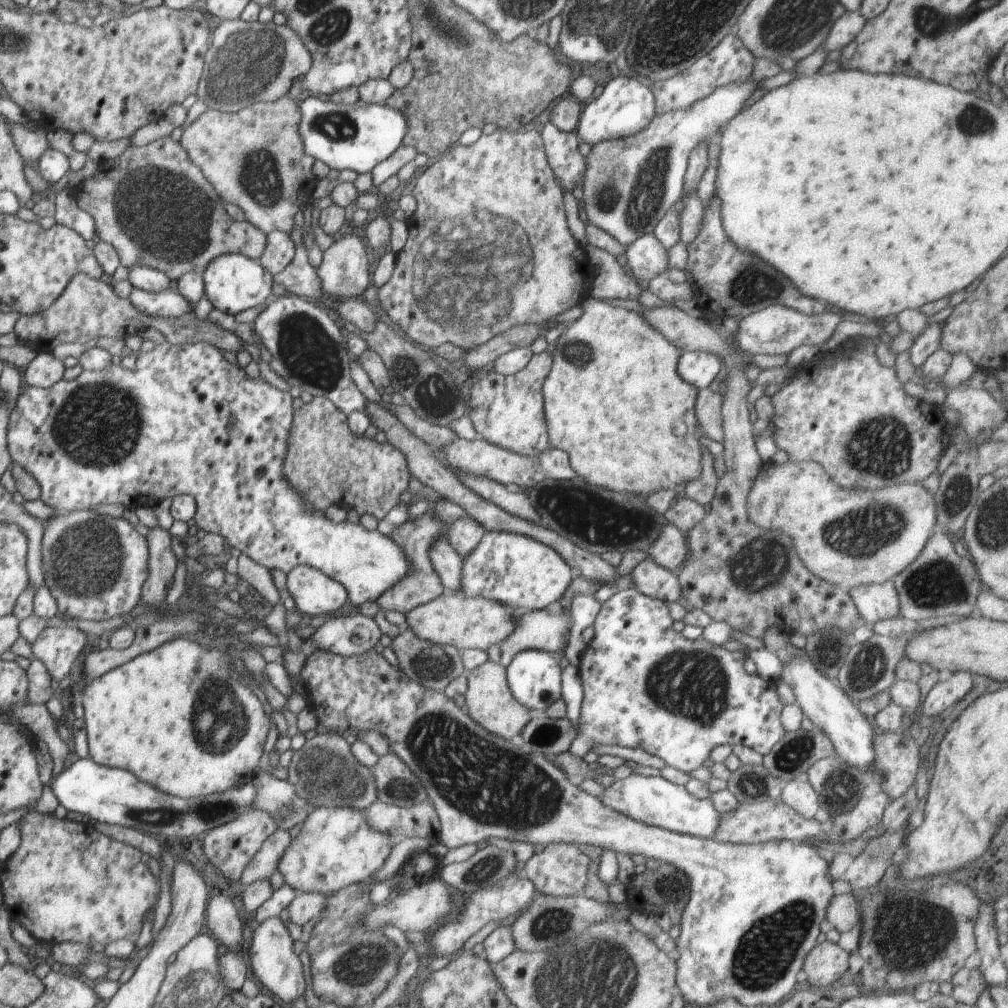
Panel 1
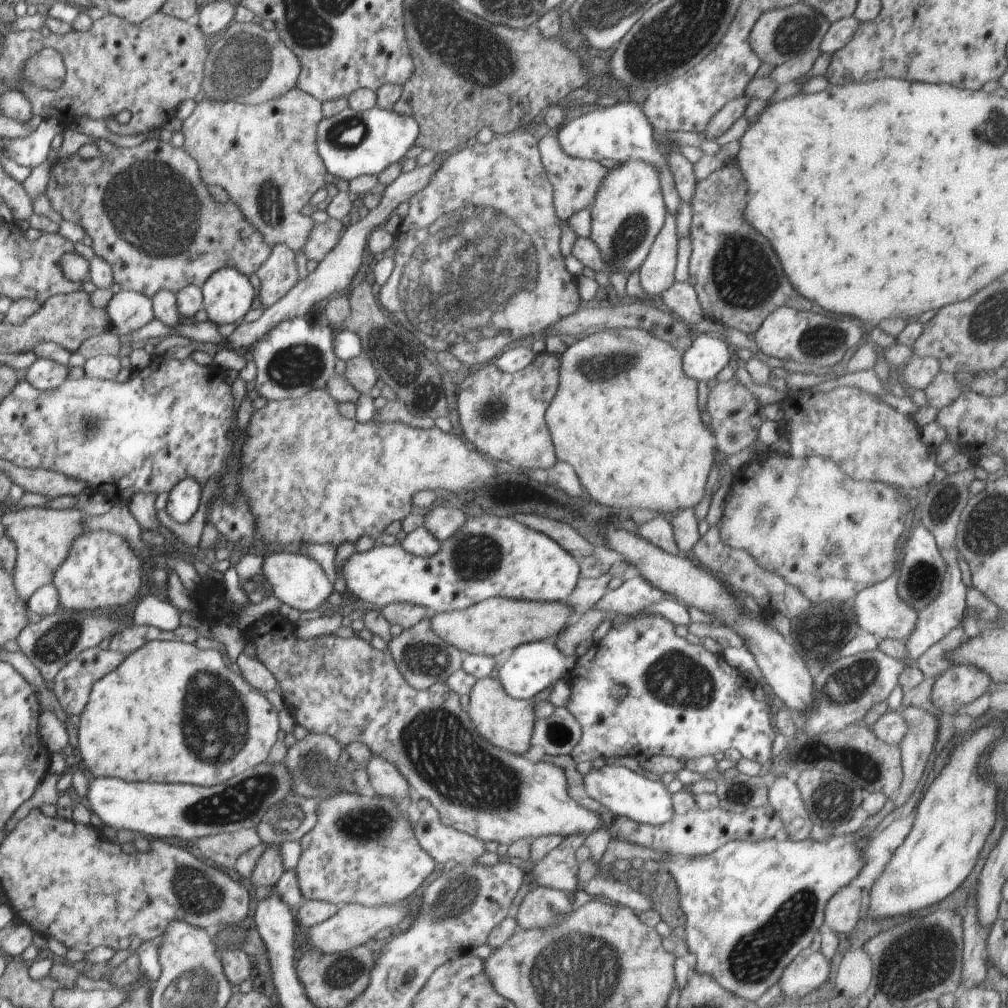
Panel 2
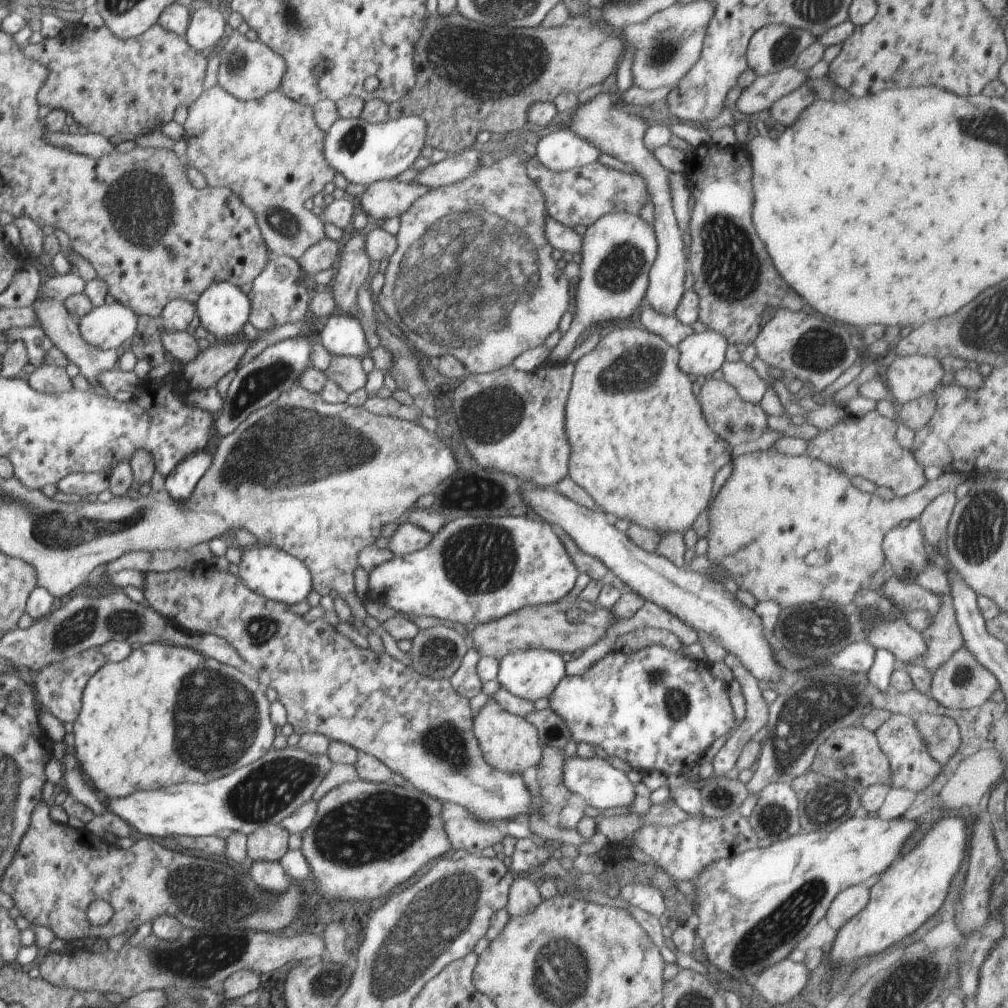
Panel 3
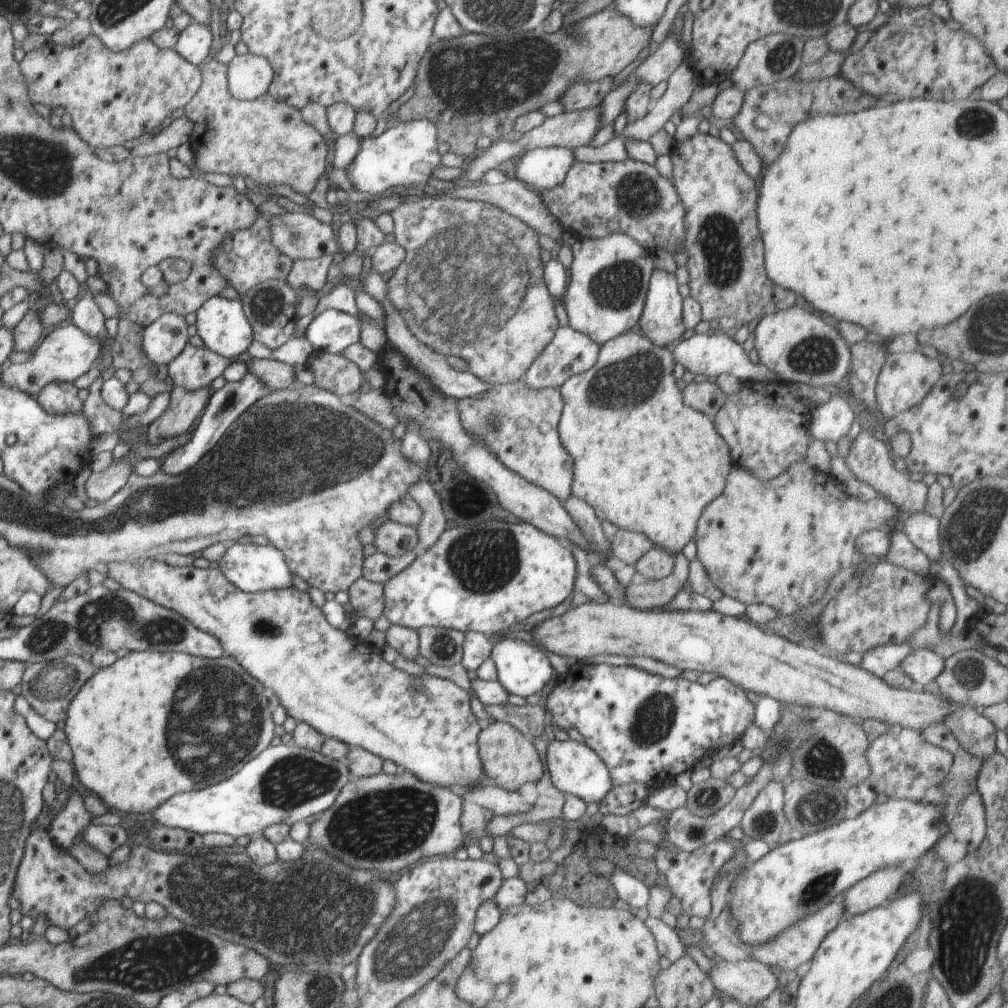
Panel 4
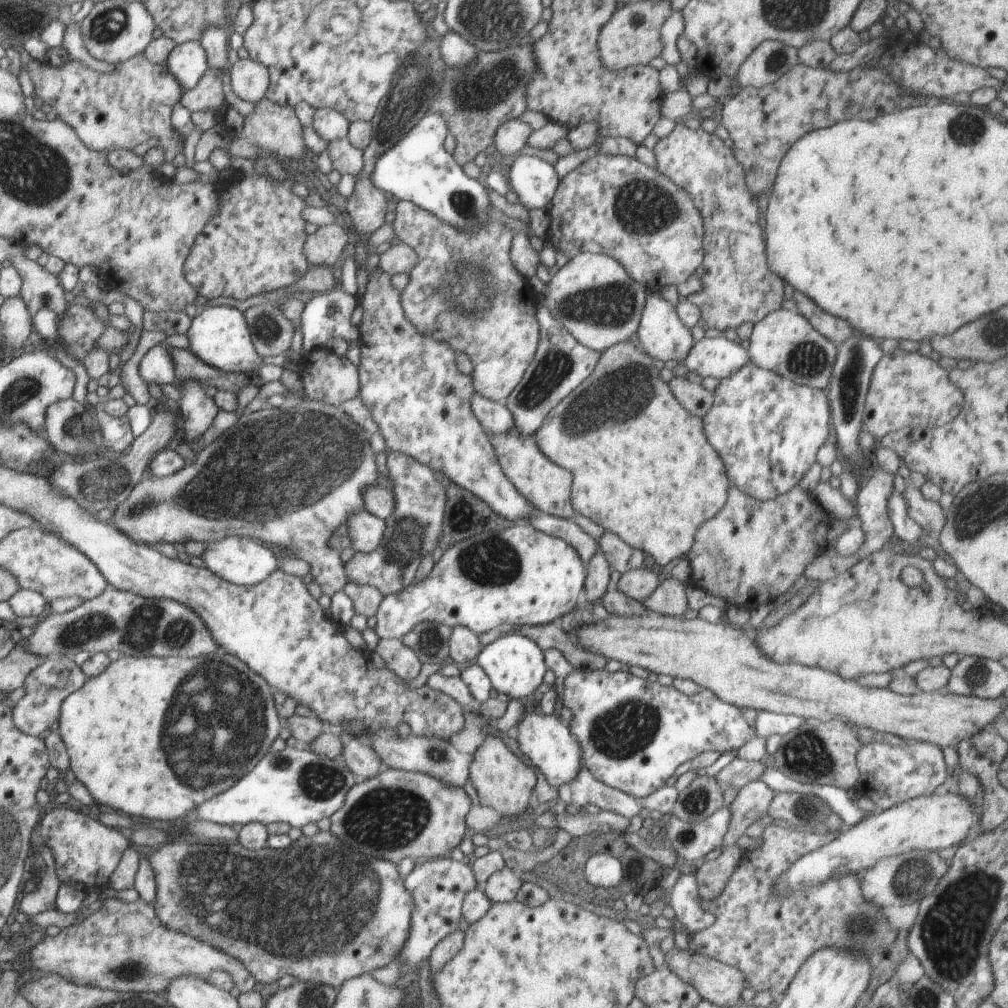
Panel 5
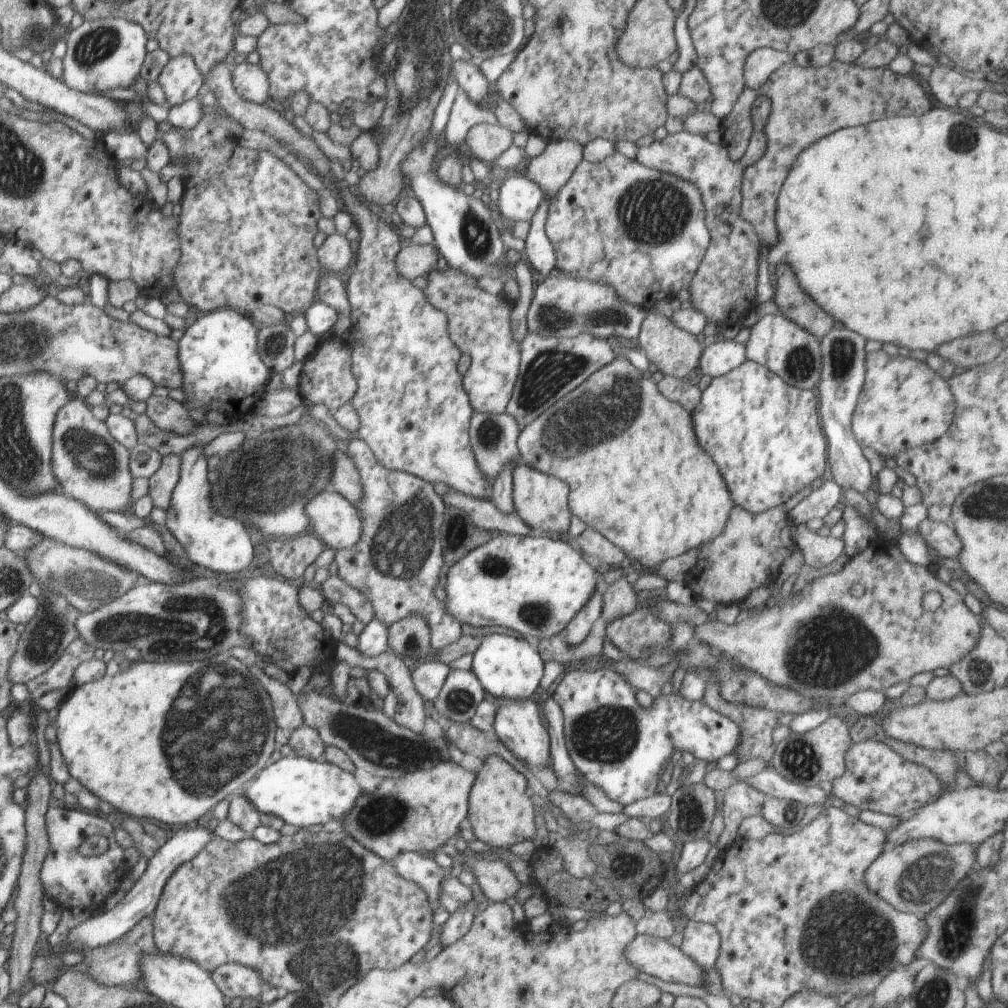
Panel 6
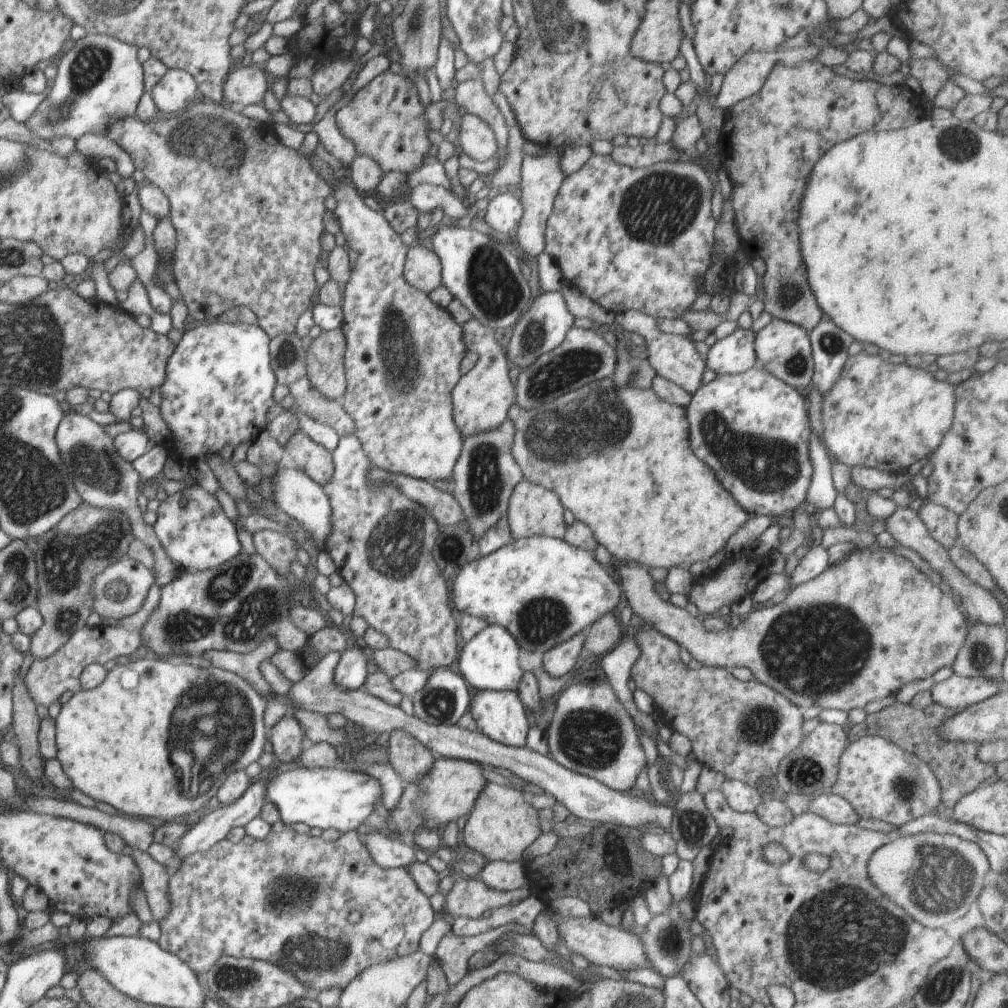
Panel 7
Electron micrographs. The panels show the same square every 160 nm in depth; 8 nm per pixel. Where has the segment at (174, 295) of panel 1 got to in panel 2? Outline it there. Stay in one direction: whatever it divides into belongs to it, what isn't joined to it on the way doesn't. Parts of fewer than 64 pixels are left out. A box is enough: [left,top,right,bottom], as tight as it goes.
[105,289,155,336]

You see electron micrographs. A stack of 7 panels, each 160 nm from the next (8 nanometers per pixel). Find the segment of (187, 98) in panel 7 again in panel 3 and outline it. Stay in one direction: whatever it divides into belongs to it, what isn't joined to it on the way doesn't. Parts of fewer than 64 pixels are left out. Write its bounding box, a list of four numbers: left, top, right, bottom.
[184,4,228,53]

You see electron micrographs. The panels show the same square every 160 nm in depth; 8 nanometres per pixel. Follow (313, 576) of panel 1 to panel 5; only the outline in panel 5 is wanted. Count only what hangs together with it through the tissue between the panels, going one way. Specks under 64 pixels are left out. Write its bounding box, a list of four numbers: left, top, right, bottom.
[200,535,280,585]

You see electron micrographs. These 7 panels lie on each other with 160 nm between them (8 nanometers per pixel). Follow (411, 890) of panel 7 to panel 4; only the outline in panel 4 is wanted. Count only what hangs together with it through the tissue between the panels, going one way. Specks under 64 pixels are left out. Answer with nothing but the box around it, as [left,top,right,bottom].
[15,828,397,975]

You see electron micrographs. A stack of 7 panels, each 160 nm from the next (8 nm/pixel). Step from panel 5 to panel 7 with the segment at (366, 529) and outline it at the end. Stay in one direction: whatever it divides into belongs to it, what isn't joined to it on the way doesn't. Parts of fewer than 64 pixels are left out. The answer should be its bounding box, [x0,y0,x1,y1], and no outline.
[269,466,331,550]

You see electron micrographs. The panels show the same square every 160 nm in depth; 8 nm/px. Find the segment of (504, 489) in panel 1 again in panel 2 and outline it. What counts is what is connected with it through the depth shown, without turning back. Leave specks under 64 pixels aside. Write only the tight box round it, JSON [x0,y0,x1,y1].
[512,515,596,562]

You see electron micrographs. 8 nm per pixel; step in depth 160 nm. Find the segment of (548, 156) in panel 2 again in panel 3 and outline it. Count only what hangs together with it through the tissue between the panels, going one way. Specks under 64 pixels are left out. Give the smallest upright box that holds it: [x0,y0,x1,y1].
[526,157,651,229]

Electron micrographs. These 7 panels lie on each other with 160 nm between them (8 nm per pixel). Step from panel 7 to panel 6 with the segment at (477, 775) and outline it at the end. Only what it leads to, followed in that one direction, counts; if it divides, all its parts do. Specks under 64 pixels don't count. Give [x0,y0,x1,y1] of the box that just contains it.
[344,759,476,862]

